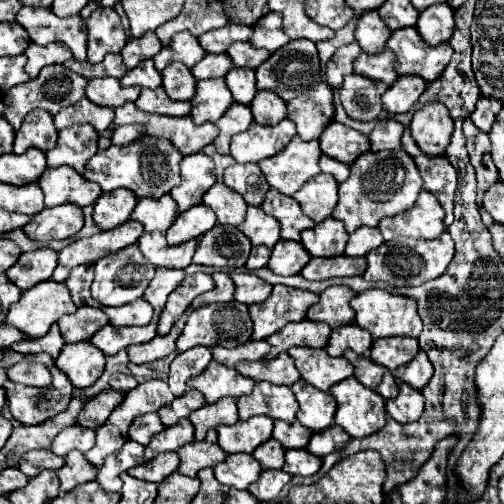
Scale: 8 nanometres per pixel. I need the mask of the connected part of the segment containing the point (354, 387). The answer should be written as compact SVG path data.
M353 376L345 378L341 384L335 384L331 394L337 400L335 424L349 436L371 436L385 426L385 400L359 384Z

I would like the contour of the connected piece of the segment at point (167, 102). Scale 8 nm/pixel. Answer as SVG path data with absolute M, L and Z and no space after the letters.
M163 88L155 90L141 90L135 106L141 112L161 114L161 116L189 116L189 102L177 102L167 96Z

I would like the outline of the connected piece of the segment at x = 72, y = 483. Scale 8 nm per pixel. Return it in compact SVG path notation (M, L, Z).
M69 452L65 456L65 466L61 470L57 470L57 476L61 480L61 492L69 492L71 488L95 480L97 478L97 468L93 464L89 464L89 460L85 458L83 452Z

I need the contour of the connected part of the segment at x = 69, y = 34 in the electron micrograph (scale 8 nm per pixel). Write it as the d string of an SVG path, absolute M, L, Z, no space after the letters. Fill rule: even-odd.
M21 8L17 22L27 30L31 42L41 46L63 42L77 60L87 60L87 28L79 14L59 18L51 8Z

